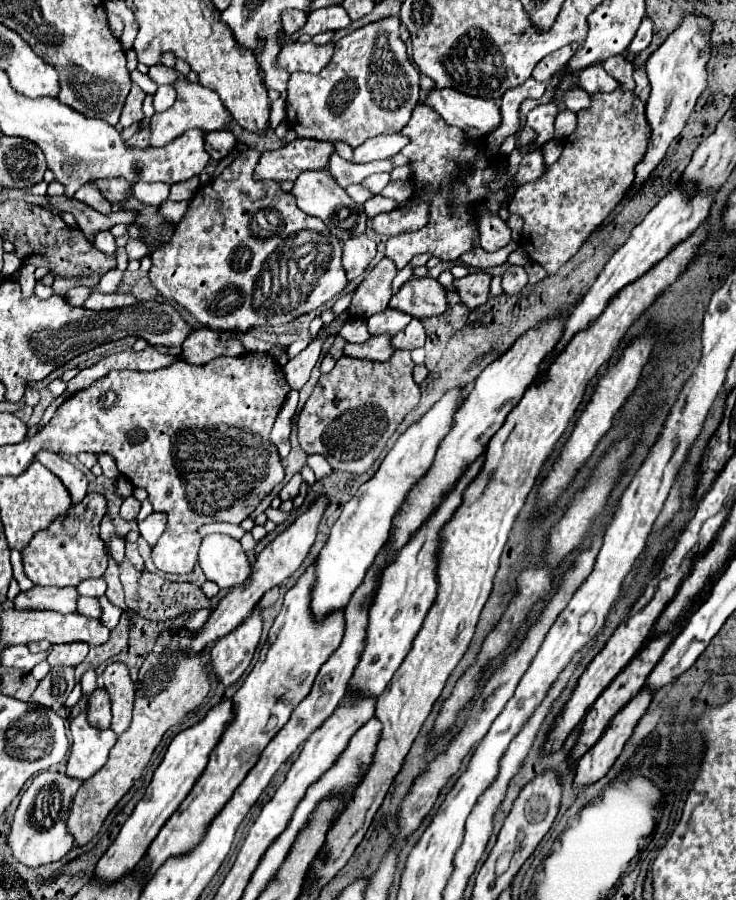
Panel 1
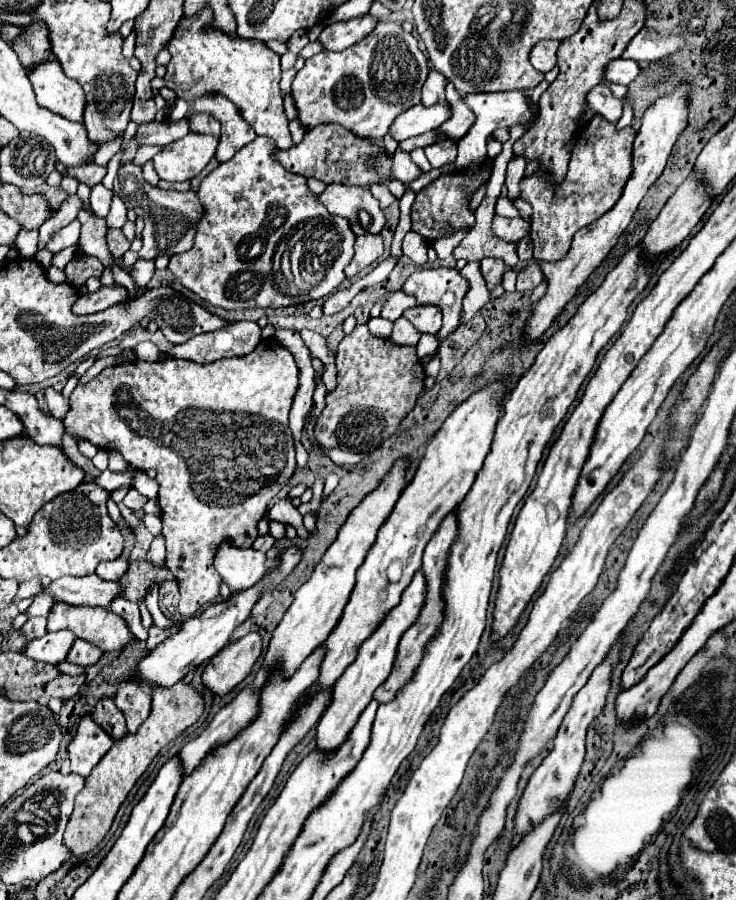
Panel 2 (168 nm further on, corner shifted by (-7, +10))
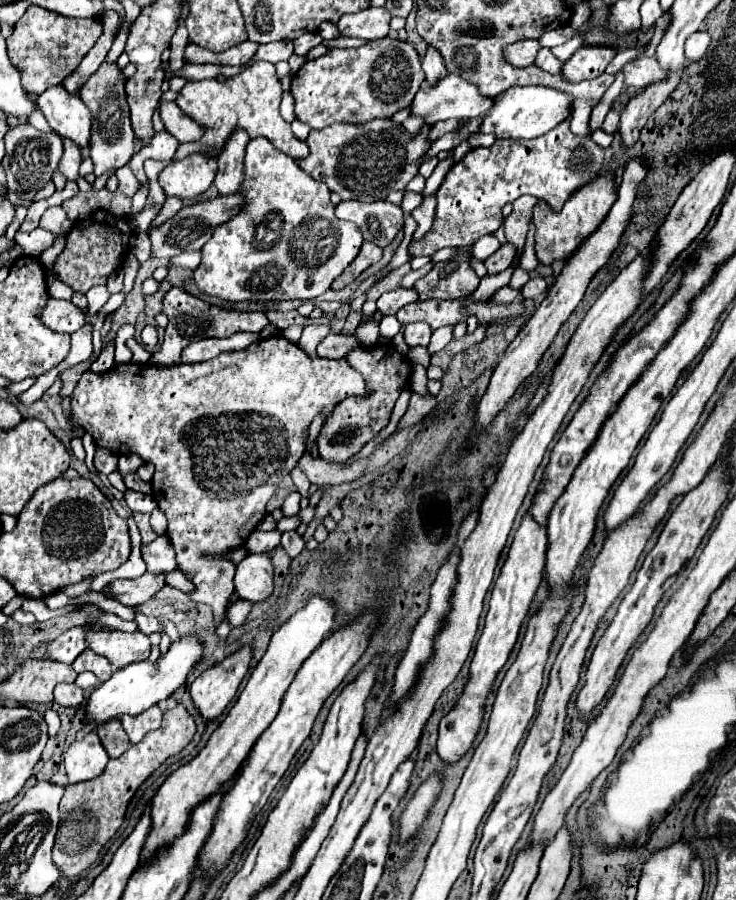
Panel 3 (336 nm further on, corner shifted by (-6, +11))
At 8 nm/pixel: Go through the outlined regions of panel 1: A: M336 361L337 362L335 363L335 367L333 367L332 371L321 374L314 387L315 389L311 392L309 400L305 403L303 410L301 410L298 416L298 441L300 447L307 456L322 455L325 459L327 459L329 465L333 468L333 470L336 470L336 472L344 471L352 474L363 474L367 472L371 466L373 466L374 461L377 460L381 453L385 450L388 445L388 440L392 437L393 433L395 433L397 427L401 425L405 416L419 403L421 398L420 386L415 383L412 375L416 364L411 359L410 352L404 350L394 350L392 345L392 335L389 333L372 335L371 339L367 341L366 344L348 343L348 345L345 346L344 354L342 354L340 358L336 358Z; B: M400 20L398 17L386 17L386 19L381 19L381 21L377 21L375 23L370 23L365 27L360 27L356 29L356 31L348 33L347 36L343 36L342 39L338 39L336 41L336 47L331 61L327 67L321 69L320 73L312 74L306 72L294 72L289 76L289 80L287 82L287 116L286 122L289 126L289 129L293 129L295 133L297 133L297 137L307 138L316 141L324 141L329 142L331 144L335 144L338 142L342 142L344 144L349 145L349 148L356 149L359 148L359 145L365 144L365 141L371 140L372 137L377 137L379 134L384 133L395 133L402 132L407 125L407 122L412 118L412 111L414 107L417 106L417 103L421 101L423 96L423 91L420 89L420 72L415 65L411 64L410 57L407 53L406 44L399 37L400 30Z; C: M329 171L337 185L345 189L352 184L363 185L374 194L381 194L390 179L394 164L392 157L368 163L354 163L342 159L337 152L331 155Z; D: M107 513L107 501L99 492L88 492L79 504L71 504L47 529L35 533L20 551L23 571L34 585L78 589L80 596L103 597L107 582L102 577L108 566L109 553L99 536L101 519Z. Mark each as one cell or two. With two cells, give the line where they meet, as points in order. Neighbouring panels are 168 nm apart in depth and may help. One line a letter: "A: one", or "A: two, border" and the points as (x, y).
A: two, border (394, 350), (387, 360), (381, 361), (343, 354)
B: one
C: two, border (388, 172), (385, 170), (373, 172), (359, 183)
D: two, border (101, 576), (85, 578), (76, 588)

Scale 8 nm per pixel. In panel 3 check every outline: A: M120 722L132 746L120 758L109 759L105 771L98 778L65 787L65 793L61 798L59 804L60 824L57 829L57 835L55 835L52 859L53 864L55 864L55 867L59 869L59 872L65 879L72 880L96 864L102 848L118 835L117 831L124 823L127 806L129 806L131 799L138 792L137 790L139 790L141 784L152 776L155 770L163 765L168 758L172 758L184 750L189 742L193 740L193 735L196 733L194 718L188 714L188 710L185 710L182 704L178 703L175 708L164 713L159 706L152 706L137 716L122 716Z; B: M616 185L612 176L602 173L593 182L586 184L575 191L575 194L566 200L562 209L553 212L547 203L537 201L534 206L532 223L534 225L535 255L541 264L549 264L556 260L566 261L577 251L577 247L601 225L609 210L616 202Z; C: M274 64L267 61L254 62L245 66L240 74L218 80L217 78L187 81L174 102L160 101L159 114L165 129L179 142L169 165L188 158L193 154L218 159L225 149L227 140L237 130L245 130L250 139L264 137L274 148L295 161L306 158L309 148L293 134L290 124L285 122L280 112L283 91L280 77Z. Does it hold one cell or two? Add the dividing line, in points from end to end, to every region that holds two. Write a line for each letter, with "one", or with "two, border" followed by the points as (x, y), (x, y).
A: two, border (163, 713), (158, 728), (149, 731), (138, 742), (132, 744)
B: one
C: two, border (175, 101), (176, 105), (187, 116), (191, 117), (204, 129), (199, 138), (179, 143)

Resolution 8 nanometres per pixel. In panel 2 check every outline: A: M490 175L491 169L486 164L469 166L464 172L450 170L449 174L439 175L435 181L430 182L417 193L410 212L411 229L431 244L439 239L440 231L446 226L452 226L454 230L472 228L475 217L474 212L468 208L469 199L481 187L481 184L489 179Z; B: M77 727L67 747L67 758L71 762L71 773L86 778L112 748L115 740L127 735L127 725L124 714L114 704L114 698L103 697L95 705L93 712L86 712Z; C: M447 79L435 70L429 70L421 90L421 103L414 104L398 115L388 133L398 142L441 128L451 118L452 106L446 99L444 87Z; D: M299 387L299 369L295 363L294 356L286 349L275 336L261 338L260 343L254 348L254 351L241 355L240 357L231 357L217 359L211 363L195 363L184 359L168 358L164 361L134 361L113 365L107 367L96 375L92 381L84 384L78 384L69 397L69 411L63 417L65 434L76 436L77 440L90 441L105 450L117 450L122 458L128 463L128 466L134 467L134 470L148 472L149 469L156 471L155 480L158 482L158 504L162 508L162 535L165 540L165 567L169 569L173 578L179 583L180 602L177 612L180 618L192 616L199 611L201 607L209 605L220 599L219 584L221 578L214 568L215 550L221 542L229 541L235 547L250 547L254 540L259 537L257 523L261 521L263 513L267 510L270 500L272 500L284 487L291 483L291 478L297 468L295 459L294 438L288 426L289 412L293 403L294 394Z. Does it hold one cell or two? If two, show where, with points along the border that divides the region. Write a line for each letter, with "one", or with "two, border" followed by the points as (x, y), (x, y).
A: one
B: two, border (92, 712), (93, 720), (114, 740)
C: two, border (421, 101), (427, 107), (431, 104), (442, 103), (450, 110)
D: one

